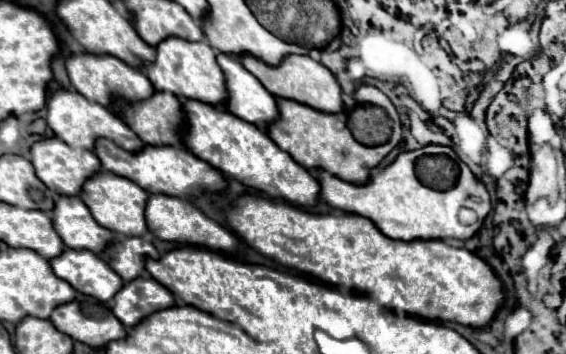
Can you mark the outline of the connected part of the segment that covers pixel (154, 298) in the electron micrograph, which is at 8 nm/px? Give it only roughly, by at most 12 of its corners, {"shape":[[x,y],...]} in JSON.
{"shape":[[155,279],[125,283],[113,313],[125,327],[175,305]]}

